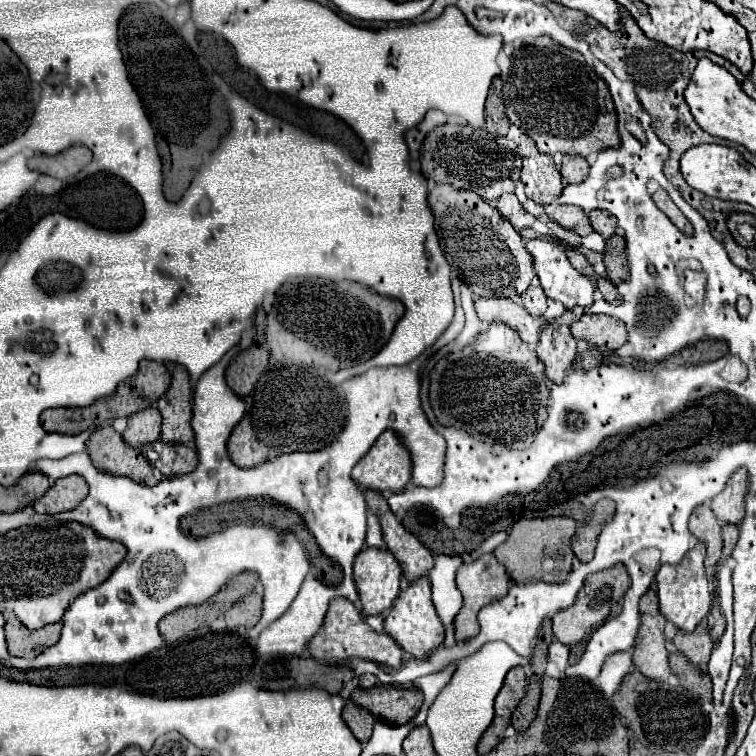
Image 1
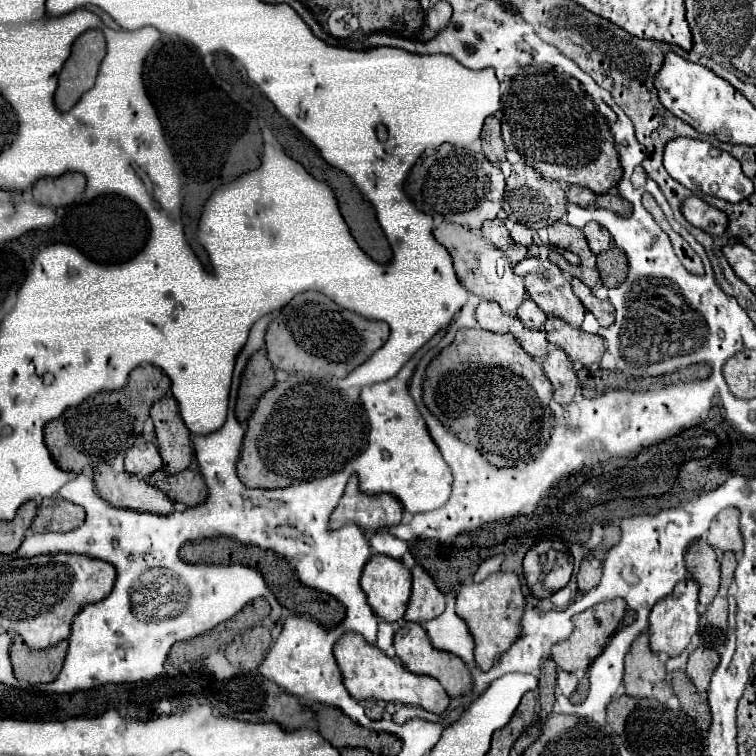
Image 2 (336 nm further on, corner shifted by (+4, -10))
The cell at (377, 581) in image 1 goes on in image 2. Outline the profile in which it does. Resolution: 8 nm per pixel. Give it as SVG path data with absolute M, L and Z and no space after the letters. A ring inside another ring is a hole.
M373 555L363 567L361 589L375 615L393 623L405 615L411 595L411 573L397 559Z

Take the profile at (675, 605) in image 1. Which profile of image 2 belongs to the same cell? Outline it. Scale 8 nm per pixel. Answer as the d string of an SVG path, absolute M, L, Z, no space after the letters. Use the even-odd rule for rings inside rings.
M687 577L681 583L677 583L677 587L673 589L671 595L667 595L655 603L655 607L651 609L651 615L649 615L649 639L651 639L651 647L655 653L667 653L669 657L675 657L687 649L691 637L699 629L699 611L697 611L699 599L697 599L697 595L699 595L697 581Z

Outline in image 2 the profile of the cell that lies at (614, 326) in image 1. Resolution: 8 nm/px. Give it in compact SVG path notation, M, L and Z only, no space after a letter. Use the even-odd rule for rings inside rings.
M549 317L545 323L549 343L561 347L573 361L581 365L595 365L605 353L605 341L601 335L589 335L583 329L575 329L563 319Z

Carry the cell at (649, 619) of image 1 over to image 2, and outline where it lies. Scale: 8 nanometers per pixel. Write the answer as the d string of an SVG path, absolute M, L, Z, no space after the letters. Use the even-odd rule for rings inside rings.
M641 633L625 657L625 693L631 697L657 697L661 703L671 695L665 665L649 647L649 635Z

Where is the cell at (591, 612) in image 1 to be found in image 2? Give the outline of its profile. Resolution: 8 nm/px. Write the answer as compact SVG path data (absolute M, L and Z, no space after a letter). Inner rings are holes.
M611 599L611 601L605 601L605 603L593 605L583 613L577 613L573 617L575 629L573 629L571 637L567 641L555 643L553 649L551 649L551 657L557 663L557 667L563 669L563 671L571 671L571 673L587 671L589 665L593 663L593 659L605 649L605 643L609 641L609 637L619 627L619 623L623 619L623 611L625 611L625 601L623 599Z

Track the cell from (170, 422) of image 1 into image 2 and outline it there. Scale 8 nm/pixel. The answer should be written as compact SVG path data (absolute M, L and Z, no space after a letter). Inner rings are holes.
M167 395L151 407L151 419L155 423L155 439L159 445L159 453L163 457L165 473L185 471L193 461L191 433L185 427L179 405L175 397Z

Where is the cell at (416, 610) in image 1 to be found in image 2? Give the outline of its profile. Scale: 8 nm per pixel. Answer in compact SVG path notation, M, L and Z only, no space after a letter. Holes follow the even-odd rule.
M405 621L405 625L403 625L403 627L395 633L395 637L393 637L393 647L395 647L395 651L397 651L399 661L401 661L409 671L435 677L449 695L457 697L457 695L463 695L463 693L469 693L469 691L471 691L471 673L469 673L469 669L465 667L465 663L463 663L457 655L453 655L453 653L449 653L449 651L439 651L439 649L435 649L435 647L431 645L429 635L427 635L427 631L423 629L421 623Z

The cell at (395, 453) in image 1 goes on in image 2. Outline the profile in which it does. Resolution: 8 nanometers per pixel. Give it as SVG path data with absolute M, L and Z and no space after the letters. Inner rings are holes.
M351 475L347 489L339 501L339 507L331 513L331 529L337 529L349 521L357 523L361 529L381 529L401 523L403 507L387 493L367 495L359 489L357 475Z

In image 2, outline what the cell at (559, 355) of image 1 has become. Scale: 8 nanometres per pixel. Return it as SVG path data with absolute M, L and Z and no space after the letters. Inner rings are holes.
M553 349L543 361L543 371L553 383L553 399L561 405L569 405L575 389L577 389L577 375L571 367L571 361L563 349Z

